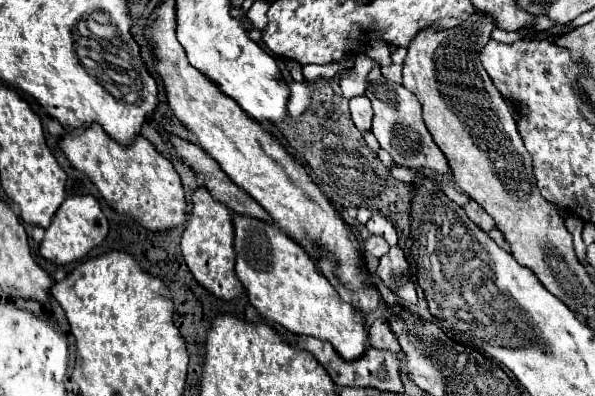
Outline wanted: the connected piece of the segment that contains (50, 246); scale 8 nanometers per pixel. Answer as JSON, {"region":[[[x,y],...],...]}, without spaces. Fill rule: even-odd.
{"region":[[[74,195],[60,205],[60,211],[56,211],[38,251],[44,259],[56,265],[66,265],[66,263],[82,259],[90,249],[100,245],[106,235],[108,235],[108,221],[98,201],[92,195]]]}

